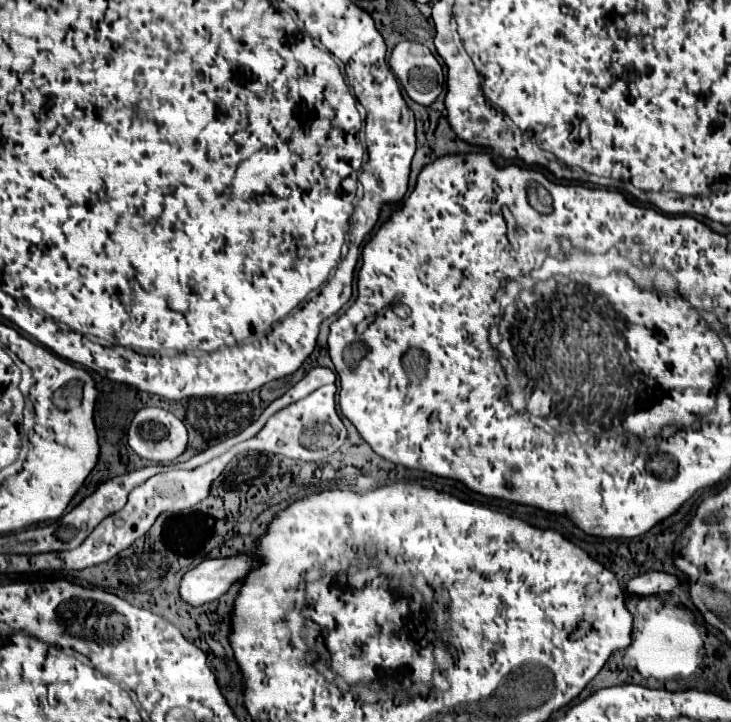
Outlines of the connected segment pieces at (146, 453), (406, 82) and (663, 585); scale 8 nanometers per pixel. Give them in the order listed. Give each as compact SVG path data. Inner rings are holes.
M140 409L128 429L128 445L144 459L166 463L186 451L188 429L166 409Z
M402 41L394 47L390 69L410 99L432 105L444 89L444 71L430 49L416 41Z
M646 573L640 577L634 577L628 583L628 593L638 595L658 595L658 593L672 593L680 587L680 579L670 573Z

